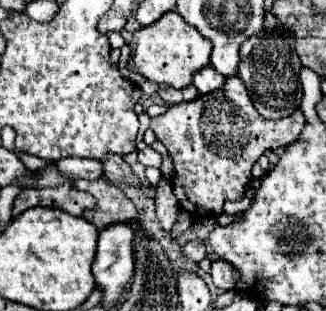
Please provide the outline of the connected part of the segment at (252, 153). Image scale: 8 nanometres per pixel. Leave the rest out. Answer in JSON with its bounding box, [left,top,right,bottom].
[150,78,304,218]

